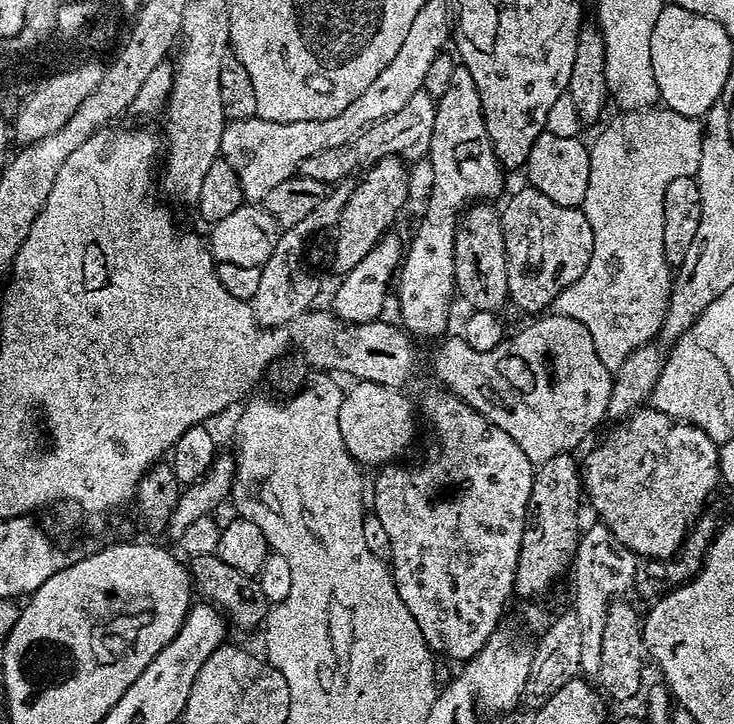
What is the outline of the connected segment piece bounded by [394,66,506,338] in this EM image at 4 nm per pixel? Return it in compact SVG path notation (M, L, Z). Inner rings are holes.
M462 66L456 67L454 74L450 74L450 86L446 86L446 94L442 94L437 99L436 113L434 114L434 134L430 138L430 150L428 151L426 160L427 163L432 163L432 189L428 192L428 205L424 208L424 217L421 218L420 225L417 226L416 233L412 236L412 241L407 241L406 251L398 269L398 283L394 288L395 299L396 296L400 299L399 323L416 338L419 338L419 336L440 335L440 337L443 337L445 335L443 332L448 328L448 311L452 308L452 296L454 297L454 293L456 292L456 278L454 276L454 238L456 237L456 226L460 222L462 213L469 206L477 202L491 201L493 199L491 196L498 195L504 188L504 175L506 175L506 172L502 167L499 158L494 154L492 139L486 130L486 122L484 121L484 115L482 114L482 98L480 97L480 91L478 90L478 86L474 86L474 78L470 78L470 70L466 70Z

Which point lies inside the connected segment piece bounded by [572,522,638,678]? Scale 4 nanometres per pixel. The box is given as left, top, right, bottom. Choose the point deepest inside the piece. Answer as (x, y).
(611, 570)

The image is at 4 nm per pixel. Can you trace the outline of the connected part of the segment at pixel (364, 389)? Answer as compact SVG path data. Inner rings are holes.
M362 380L351 385L344 393L344 401L338 410L338 422L342 430L342 436L348 447L348 453L361 465L383 465L385 462L395 461L412 444L412 408L408 400L403 396L400 388L391 388L385 384L379 384L374 380Z

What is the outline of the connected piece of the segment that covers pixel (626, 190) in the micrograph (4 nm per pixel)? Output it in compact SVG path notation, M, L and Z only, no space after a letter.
M653 106L642 108L640 111L621 111L621 116L616 116L600 133L596 136L596 141L591 141L588 157L590 158L590 182L586 186L586 198L582 205L582 210L586 218L591 222L594 230L594 254L590 258L590 266L586 266L586 274L578 278L578 282L571 284L556 299L554 308L561 316L569 316L582 326L588 328L588 333L592 336L592 341L596 344L598 354L602 358L602 364L608 371L615 374L635 348L640 348L643 344L649 343L653 339L652 335L656 331L661 331L664 323L664 315L668 310L668 299L672 295L674 287L674 272L670 267L666 254L664 253L664 243L662 242L661 217L658 215L658 206L664 203L664 188L672 180L673 176L695 176L700 159L702 158L702 142L704 141L704 129L701 121L695 116L683 116L674 110L663 106Z

